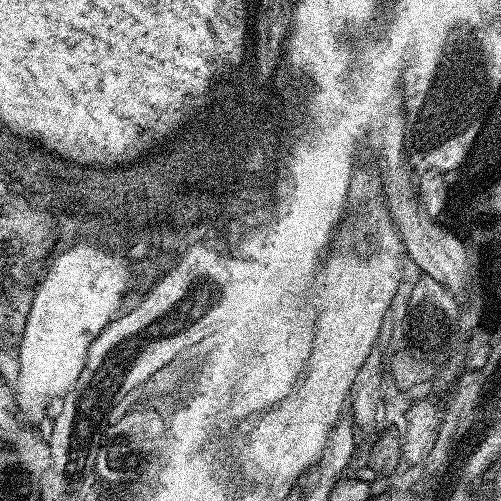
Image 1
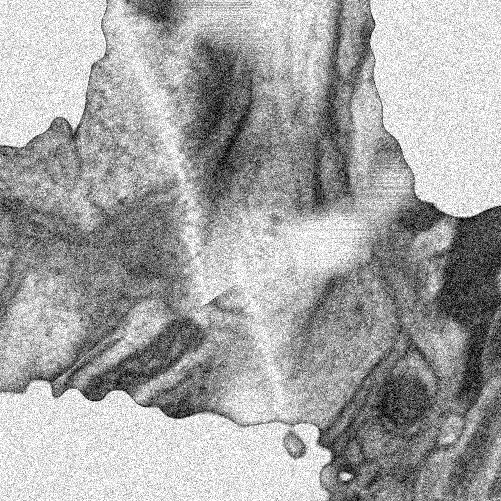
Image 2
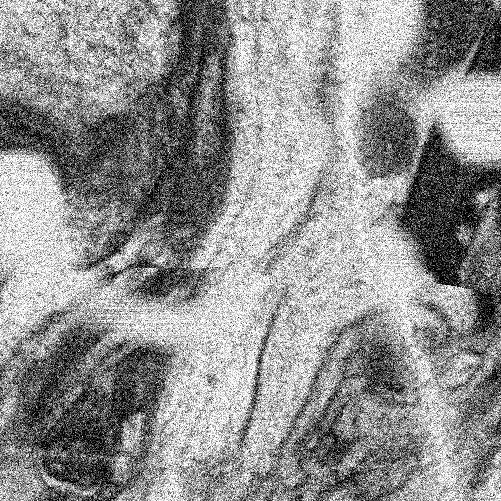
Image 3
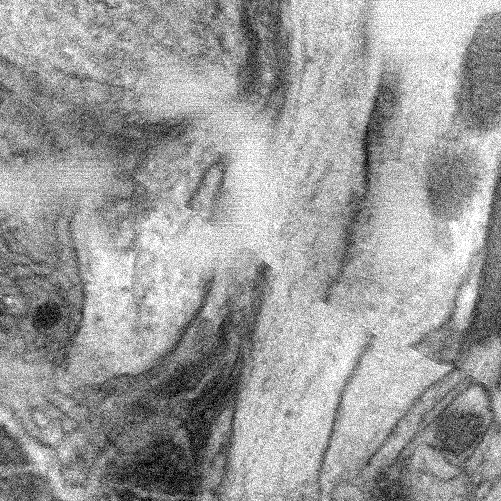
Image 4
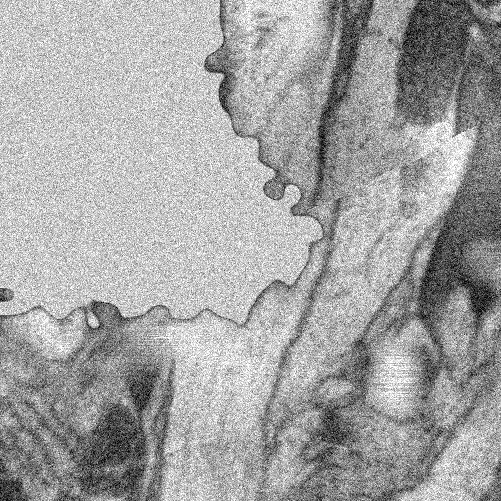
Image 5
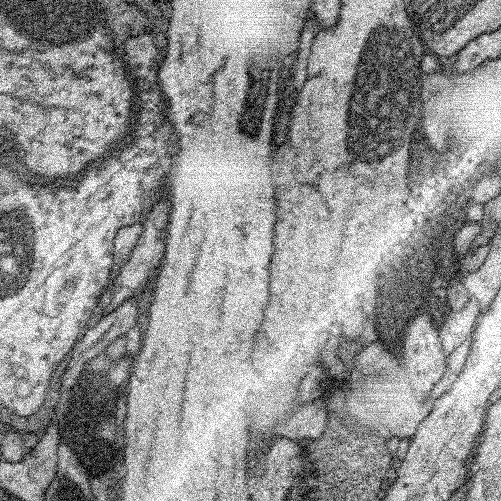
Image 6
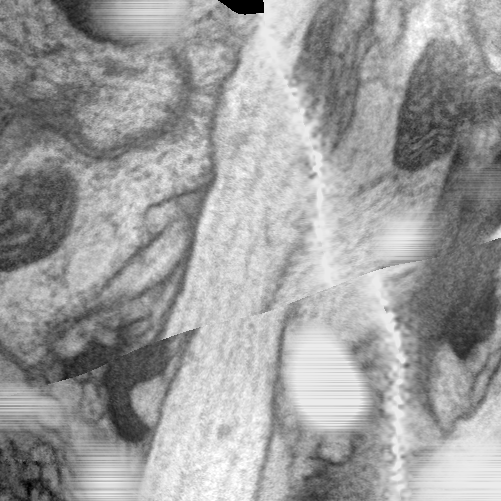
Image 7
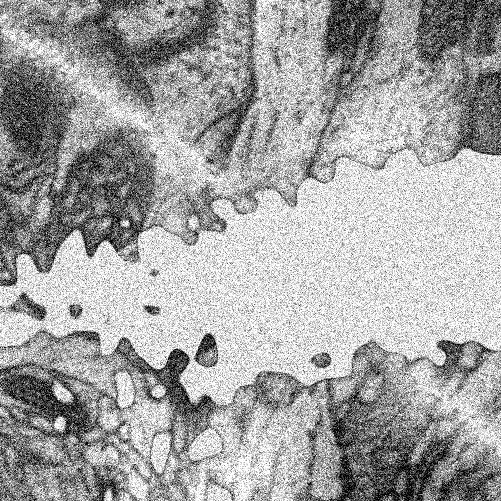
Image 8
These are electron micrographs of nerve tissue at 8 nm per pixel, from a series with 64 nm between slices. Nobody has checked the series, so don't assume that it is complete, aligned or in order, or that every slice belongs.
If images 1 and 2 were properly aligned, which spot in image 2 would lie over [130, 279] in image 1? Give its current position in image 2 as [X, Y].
[82, 331]

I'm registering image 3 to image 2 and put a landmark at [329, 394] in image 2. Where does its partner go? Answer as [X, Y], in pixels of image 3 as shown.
[297, 362]

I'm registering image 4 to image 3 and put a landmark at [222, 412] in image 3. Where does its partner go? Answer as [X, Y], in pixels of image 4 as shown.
[300, 439]

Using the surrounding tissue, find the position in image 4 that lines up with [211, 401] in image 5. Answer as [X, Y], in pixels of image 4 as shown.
[270, 449]

